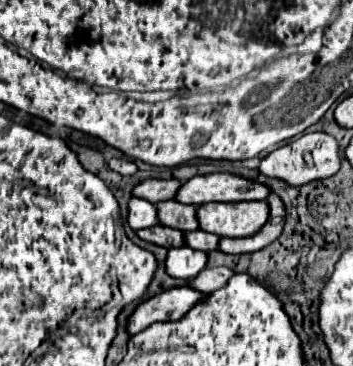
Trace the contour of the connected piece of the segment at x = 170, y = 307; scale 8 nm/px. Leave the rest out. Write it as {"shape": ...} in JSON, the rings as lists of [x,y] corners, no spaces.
{"shape":[[[188,285],[162,291],[146,301],[142,301],[128,319],[128,335],[144,331],[150,323],[156,321],[178,321],[182,319],[204,295],[196,293]]]}

